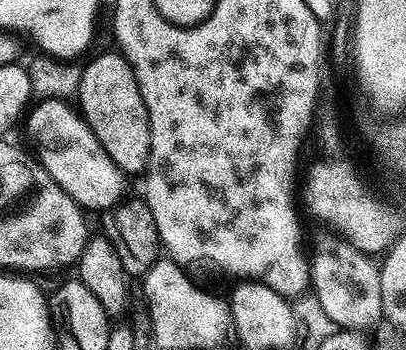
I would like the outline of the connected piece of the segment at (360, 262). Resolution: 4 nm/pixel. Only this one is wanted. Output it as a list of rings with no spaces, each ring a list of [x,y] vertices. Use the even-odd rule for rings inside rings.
[[[347,243],[332,251],[324,251],[311,262],[311,288],[324,313],[343,330],[365,331],[372,323],[382,323],[385,307],[380,299],[379,266]]]

